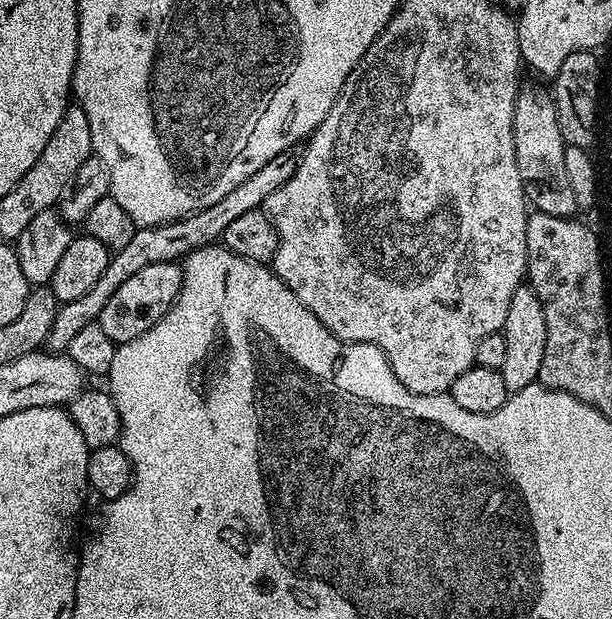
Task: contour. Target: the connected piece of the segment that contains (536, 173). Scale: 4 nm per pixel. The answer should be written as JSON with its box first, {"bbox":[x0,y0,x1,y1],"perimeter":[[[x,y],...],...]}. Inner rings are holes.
{"bbox":[514,84,578,217],"perimeter":[[[526,84],[519,88],[514,108],[514,146],[527,202],[540,213],[574,217],[578,204],[568,183],[568,171],[564,168],[567,143],[560,131],[556,103],[549,88]]]}

